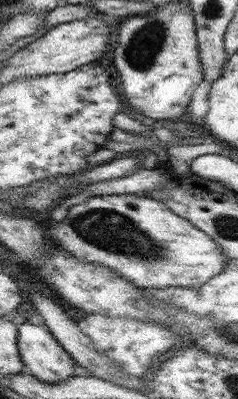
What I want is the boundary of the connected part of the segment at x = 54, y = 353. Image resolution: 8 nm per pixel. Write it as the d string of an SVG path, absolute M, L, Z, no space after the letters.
M25 321L17 330L20 357L36 379L56 383L76 374L74 358L59 345L43 321Z

